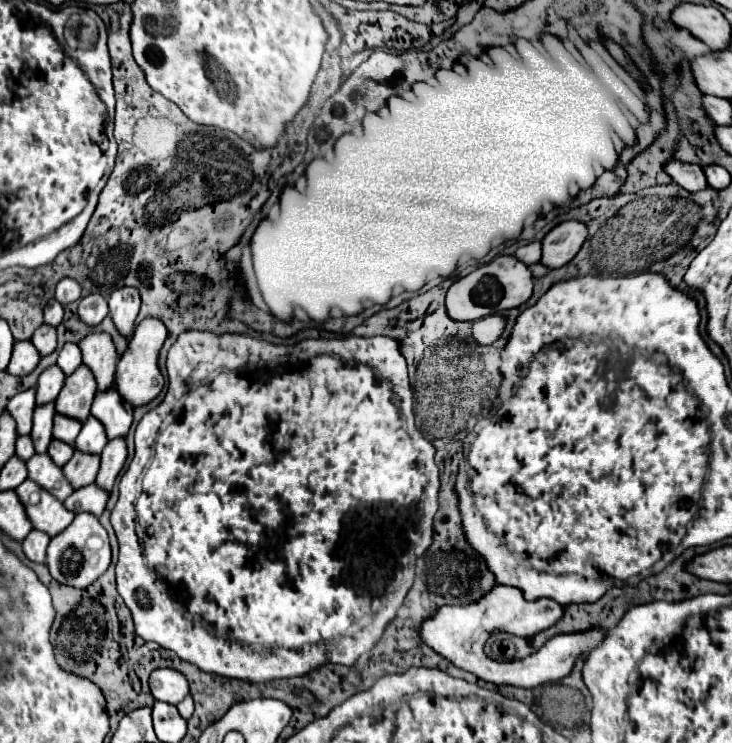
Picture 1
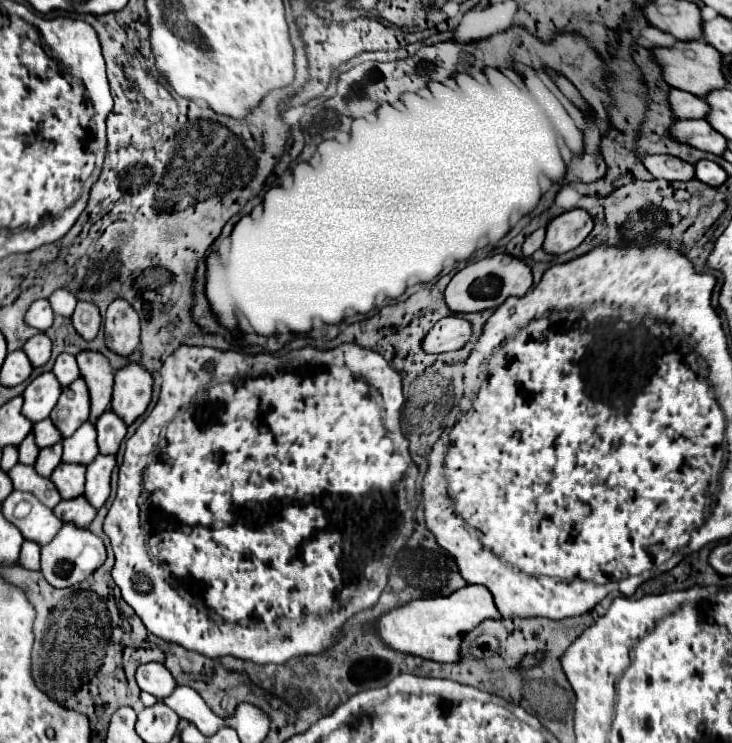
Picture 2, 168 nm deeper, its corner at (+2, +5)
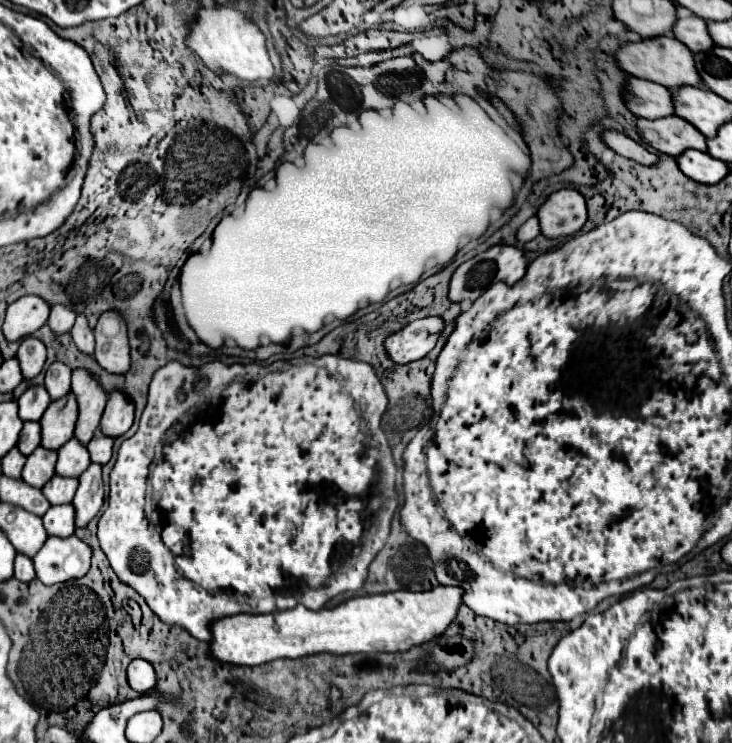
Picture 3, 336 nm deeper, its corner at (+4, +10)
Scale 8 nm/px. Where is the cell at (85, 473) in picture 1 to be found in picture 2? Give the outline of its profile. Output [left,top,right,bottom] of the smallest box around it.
[50,463,86,499]

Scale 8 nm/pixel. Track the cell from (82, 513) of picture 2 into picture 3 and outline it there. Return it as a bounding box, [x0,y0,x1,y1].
[42,504,74,538]

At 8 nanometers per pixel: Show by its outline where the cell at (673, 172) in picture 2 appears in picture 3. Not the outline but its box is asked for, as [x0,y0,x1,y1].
[600,130,656,166]

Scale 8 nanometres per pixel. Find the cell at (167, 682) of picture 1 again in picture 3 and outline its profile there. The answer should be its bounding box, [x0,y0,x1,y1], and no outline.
[128,660,154,694]

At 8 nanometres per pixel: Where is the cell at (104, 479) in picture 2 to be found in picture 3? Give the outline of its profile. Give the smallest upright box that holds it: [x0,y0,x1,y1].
[72,464,104,528]

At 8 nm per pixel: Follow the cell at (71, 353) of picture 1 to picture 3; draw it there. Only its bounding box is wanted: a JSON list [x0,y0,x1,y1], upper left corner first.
[44,362,72,400]

